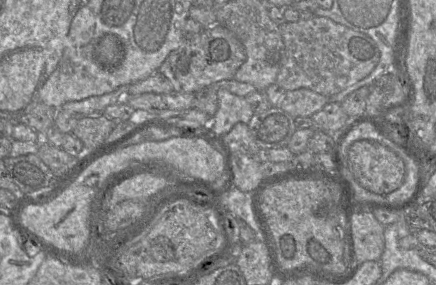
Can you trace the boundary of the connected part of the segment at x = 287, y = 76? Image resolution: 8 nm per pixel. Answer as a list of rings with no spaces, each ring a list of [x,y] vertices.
[[[328,17],[286,21],[279,27],[285,45],[285,62],[275,83],[286,91],[306,88],[330,97],[367,77],[378,64],[380,51],[371,37]]]

